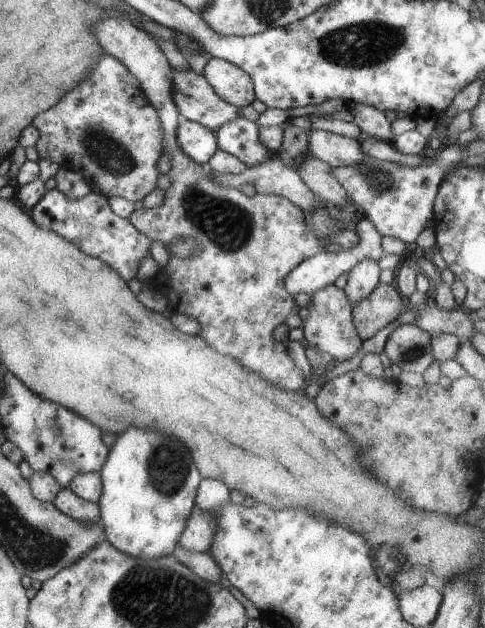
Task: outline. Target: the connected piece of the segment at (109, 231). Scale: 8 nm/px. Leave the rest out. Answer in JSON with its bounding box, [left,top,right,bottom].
[29,189,151,282]

